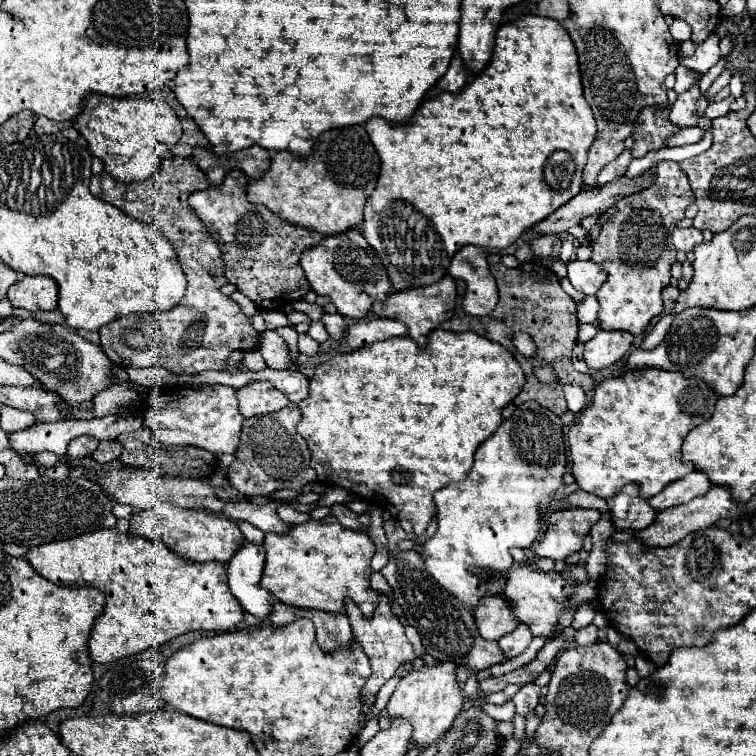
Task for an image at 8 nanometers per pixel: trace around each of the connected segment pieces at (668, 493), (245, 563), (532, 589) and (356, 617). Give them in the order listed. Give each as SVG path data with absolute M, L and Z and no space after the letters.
M693 471L693 473L685 475L685 477L669 483L659 495L651 497L649 503L657 511L663 511L663 509L687 503L687 501L691 501L695 497L701 497L709 489L711 489L711 481L707 481L707 475L699 473L699 471Z
M245 541L241 549L235 551L231 561L227 563L229 589L241 603L241 607L265 619L271 613L271 593L259 587L259 579L265 565L265 547Z
M515 563L507 573L507 587L503 589L503 597L509 599L515 607L515 617L521 623L527 623L535 637L555 637L555 629L559 625L561 615L567 609L575 609L583 601L591 601L597 595L597 583L567 583L567 579L559 571L533 571L529 563Z
M381 595L379 605L377 605L373 617L369 617L369 619L363 617L361 611L359 611L359 607L357 607L351 599L345 599L345 615L347 615L349 621L351 621L353 637L361 643L361 647L365 649L365 653L369 655L369 661L371 661L371 677L367 679L367 683L365 683L365 687L363 687L363 693L361 693L361 695L363 695L363 701L371 705L371 703L375 701L379 689L385 685L385 681L395 675L397 667L399 667L403 661L415 659L415 653L413 653L411 643L409 643L407 637L405 637L401 619L393 613L391 603L389 603L389 599L387 599L385 595Z

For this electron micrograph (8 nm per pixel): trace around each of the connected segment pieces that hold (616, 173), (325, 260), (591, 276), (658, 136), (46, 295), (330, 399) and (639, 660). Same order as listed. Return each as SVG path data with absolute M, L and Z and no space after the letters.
M623 151L615 161L611 161L601 173L599 173L599 179L597 179L597 185L603 185L603 183L609 183L613 181L615 177L621 177L629 167L629 151Z
M359 227L323 237L319 245L305 249L301 257L301 267L305 269L311 289L319 295L329 295L337 311L353 319L365 317L375 299L383 301L387 293L391 293L387 271L383 269L379 255L375 253L375 249L371 249Z
M571 261L567 265L567 271L567 279L571 281L571 285L585 295L595 295L607 277L603 267L593 261Z
M651 105L641 109L631 135L635 139L635 147L631 149L633 157L645 157L651 151L667 147L667 139L679 131L677 125L671 125L669 113L671 105Z
M27 275L13 283L7 291L13 307L35 311L51 311L57 307L57 283L47 275Z
M433 329L427 337L425 349L419 349L411 341L411 337L391 337L387 341L379 341L379 343L361 347L357 351L351 351L351 353L339 353L331 361L319 365L315 369L315 375L309 385L309 397L299 403L303 419L297 425L297 431L307 441L309 449L311 449L311 467L317 471L319 481L345 487L345 489L353 491L355 495L363 497L365 501L371 501L371 503L375 501L375 505L387 507L387 511L397 521L409 521L413 525L413 531L417 535L423 535L427 531L429 521L431 521L433 493L447 487L447 483L459 483L467 477L469 469L473 467L473 455L475 455L477 447L483 441L487 441L491 437L491 433L495 433L499 429L501 419L503 419L501 409L517 397L517 393L521 391L523 385L525 385L525 375L523 375L519 363L515 361L515 357L507 349L503 349L501 345L495 345L495 341L487 341L485 337L481 337L477 333L471 333L471 331L455 333L455 331Z
M637 655L637 657L635 657L635 669L639 671L639 677L647 677L647 675L651 675L657 667L655 667L647 657Z

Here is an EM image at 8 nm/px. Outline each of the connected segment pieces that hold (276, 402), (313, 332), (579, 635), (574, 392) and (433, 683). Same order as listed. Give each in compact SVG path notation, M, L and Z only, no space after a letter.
M253 381L237 389L237 399L239 399L239 411L245 417L279 411L289 403L289 399L279 389L275 389L271 381Z
M313 321L307 333L309 333L317 343L327 341L327 337L329 337L329 335L327 335L327 329L325 329L325 325L323 325L323 321Z
M591 623L585 629L577 629L575 641L577 641L577 645L593 645L593 643L597 643L597 627Z
M563 387L563 393L567 397L567 405L569 405L569 411L573 413L581 413L585 409L585 403L587 403L587 395L581 387Z
M453 661L423 665L421 669L409 671L405 677L401 677L387 703L387 711L391 717L405 717L407 721L411 721L413 743L421 749L435 743L435 739L453 725L457 713L463 709L463 695L455 671L457 665Z

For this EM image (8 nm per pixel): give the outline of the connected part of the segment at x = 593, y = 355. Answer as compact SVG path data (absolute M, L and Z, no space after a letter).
M599 329L599 333L585 343L585 353L583 353L585 363L591 369L603 369L603 367L613 365L629 353L633 339L635 337L623 331Z

